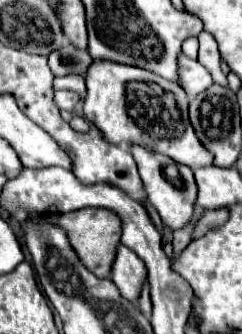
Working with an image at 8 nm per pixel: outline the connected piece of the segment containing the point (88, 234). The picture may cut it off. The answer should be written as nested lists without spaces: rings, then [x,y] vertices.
[[[85,208],[85,210],[75,210],[69,214],[57,214],[57,216],[51,214],[51,216],[47,216],[47,220],[65,230],[69,244],[77,252],[79,260],[87,266],[87,270],[91,270],[97,278],[109,276],[111,264],[115,258],[115,250],[117,250],[117,244],[121,238],[121,220],[111,210]]]

